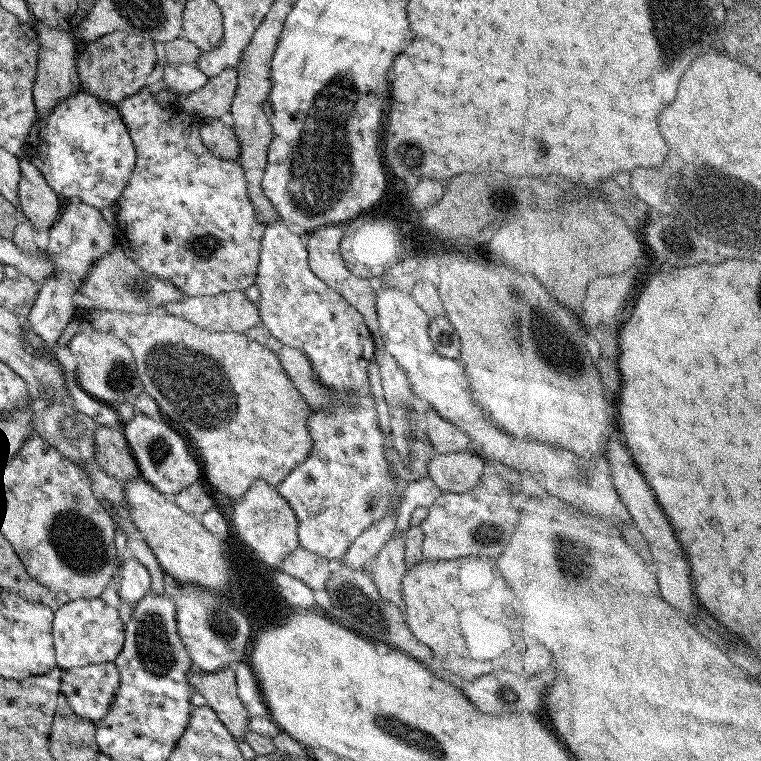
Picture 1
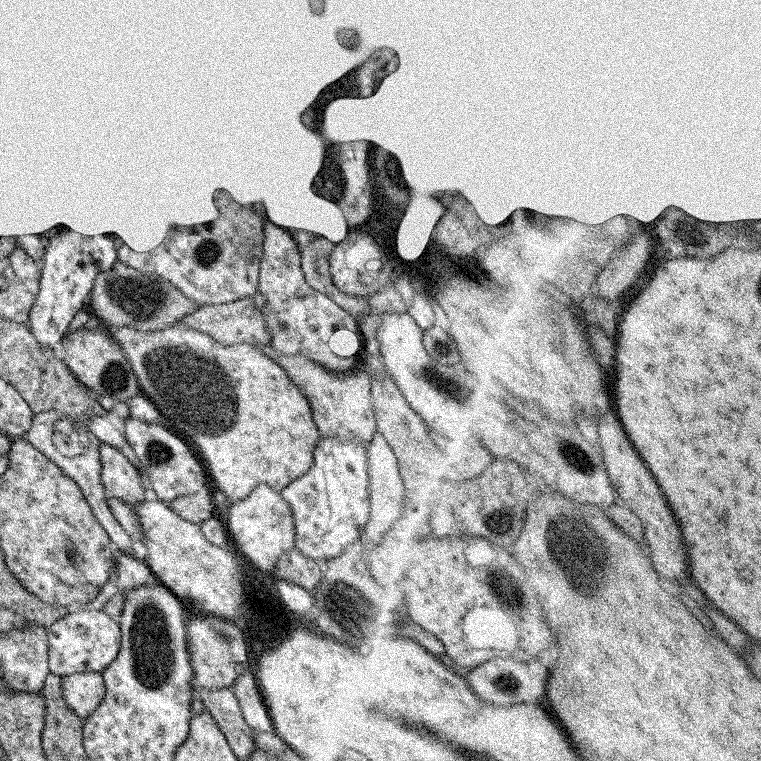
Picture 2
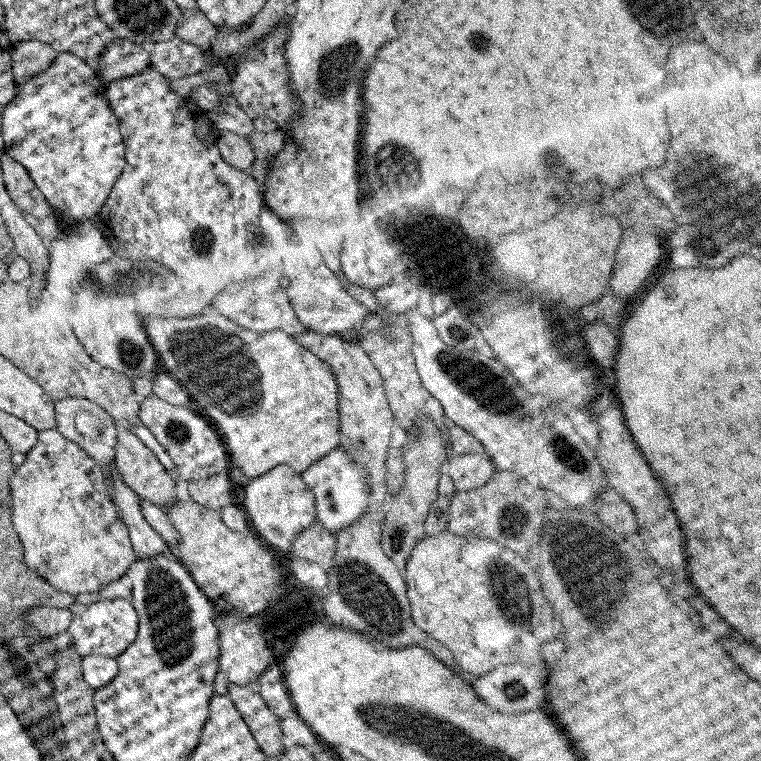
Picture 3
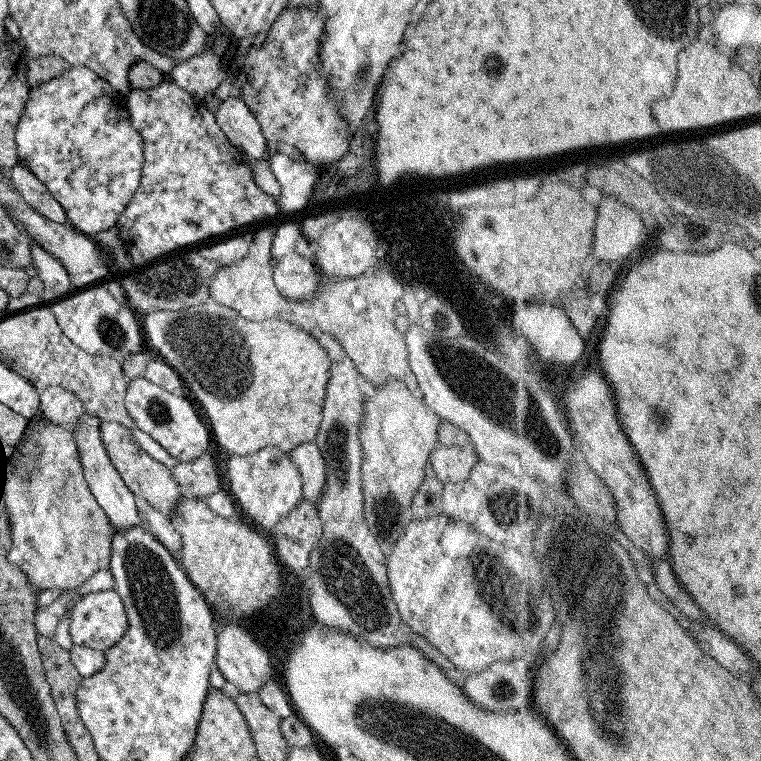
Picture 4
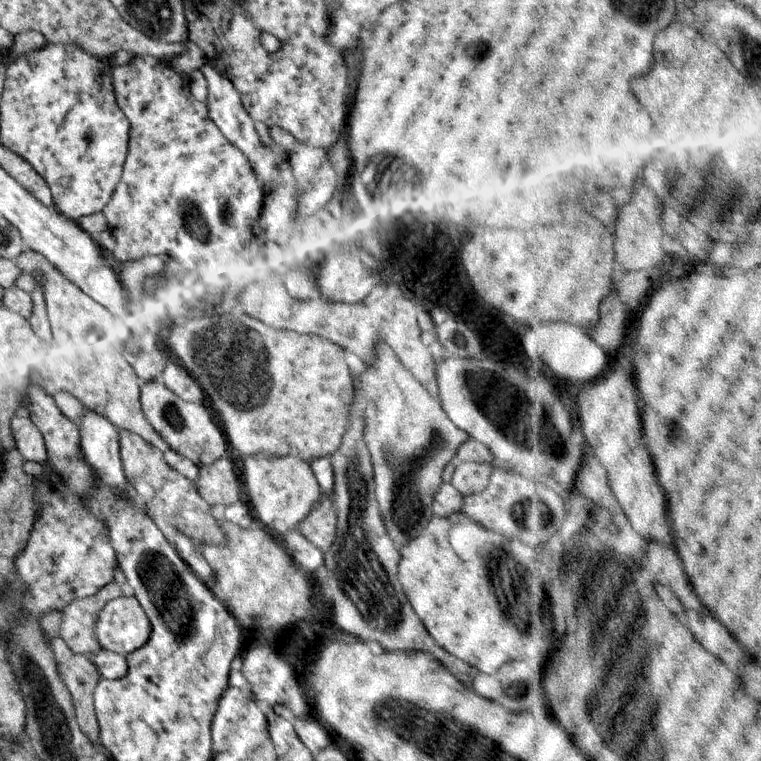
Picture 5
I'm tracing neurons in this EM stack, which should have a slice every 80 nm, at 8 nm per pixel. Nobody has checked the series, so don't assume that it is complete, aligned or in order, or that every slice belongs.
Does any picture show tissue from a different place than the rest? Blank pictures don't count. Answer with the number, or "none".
none

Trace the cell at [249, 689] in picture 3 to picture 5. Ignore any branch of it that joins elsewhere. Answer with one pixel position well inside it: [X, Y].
[294, 760]

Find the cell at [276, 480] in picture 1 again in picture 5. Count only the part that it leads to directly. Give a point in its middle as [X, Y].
[279, 393]

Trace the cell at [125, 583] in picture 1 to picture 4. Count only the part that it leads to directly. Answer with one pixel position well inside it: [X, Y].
[120, 506]

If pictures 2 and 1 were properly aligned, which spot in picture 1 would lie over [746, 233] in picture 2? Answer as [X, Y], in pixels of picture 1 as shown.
[741, 244]

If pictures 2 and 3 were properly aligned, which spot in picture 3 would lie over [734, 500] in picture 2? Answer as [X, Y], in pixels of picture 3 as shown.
[740, 508]

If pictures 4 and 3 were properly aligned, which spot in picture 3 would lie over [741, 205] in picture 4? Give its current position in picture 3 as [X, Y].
[758, 224]

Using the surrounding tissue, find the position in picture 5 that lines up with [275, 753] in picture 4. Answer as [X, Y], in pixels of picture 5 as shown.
[288, 754]

